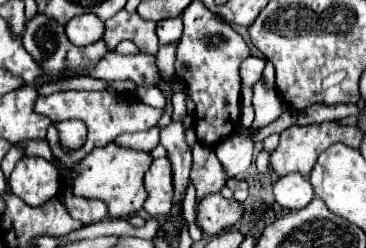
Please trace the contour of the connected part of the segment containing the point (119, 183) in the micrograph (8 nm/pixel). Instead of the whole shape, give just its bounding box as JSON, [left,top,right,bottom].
[69,143,151,219]

